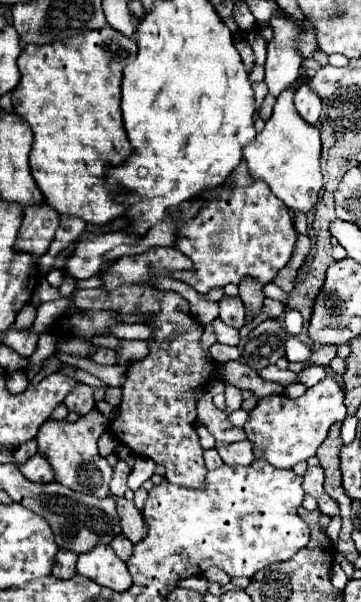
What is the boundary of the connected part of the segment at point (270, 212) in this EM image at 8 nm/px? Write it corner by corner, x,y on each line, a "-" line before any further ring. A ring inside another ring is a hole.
242,161
230,173
228,187
218,195
214,193
194,219
176,227
174,247
192,259
194,275
176,273
172,277
202,295
216,287
226,287
228,283
240,285
244,277
254,277
266,285
290,263
296,241
298,235
294,231
292,211
270,191
270,187
266,187
264,181
254,179
246,161

